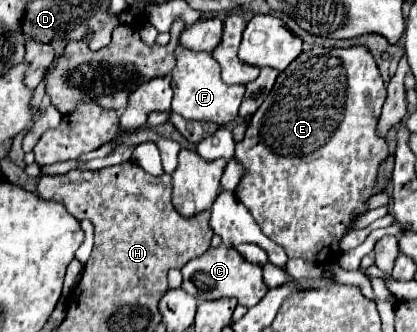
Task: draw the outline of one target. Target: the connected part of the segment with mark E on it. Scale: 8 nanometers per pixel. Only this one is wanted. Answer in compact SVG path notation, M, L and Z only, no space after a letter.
M317 46L311 52L303 52L279 74L273 90L251 116L245 138L235 148L235 158L245 166L245 176L235 196L251 212L261 232L283 246L287 256L305 258L315 264L337 260L341 256L341 238L367 212L365 202L381 192L377 190L377 178L381 162L389 152L385 138L377 136L375 128L383 102L385 84L367 48L329 50Z

